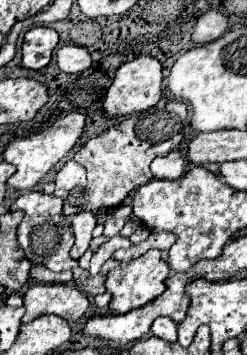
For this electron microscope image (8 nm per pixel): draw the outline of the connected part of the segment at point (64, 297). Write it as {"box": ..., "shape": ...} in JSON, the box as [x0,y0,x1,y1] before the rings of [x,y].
{"box":[22,285,90,323],"shape":[[[34,285],[24,293],[26,313],[22,323],[34,321],[46,313],[78,321],[90,307],[90,299],[76,285]]]}

